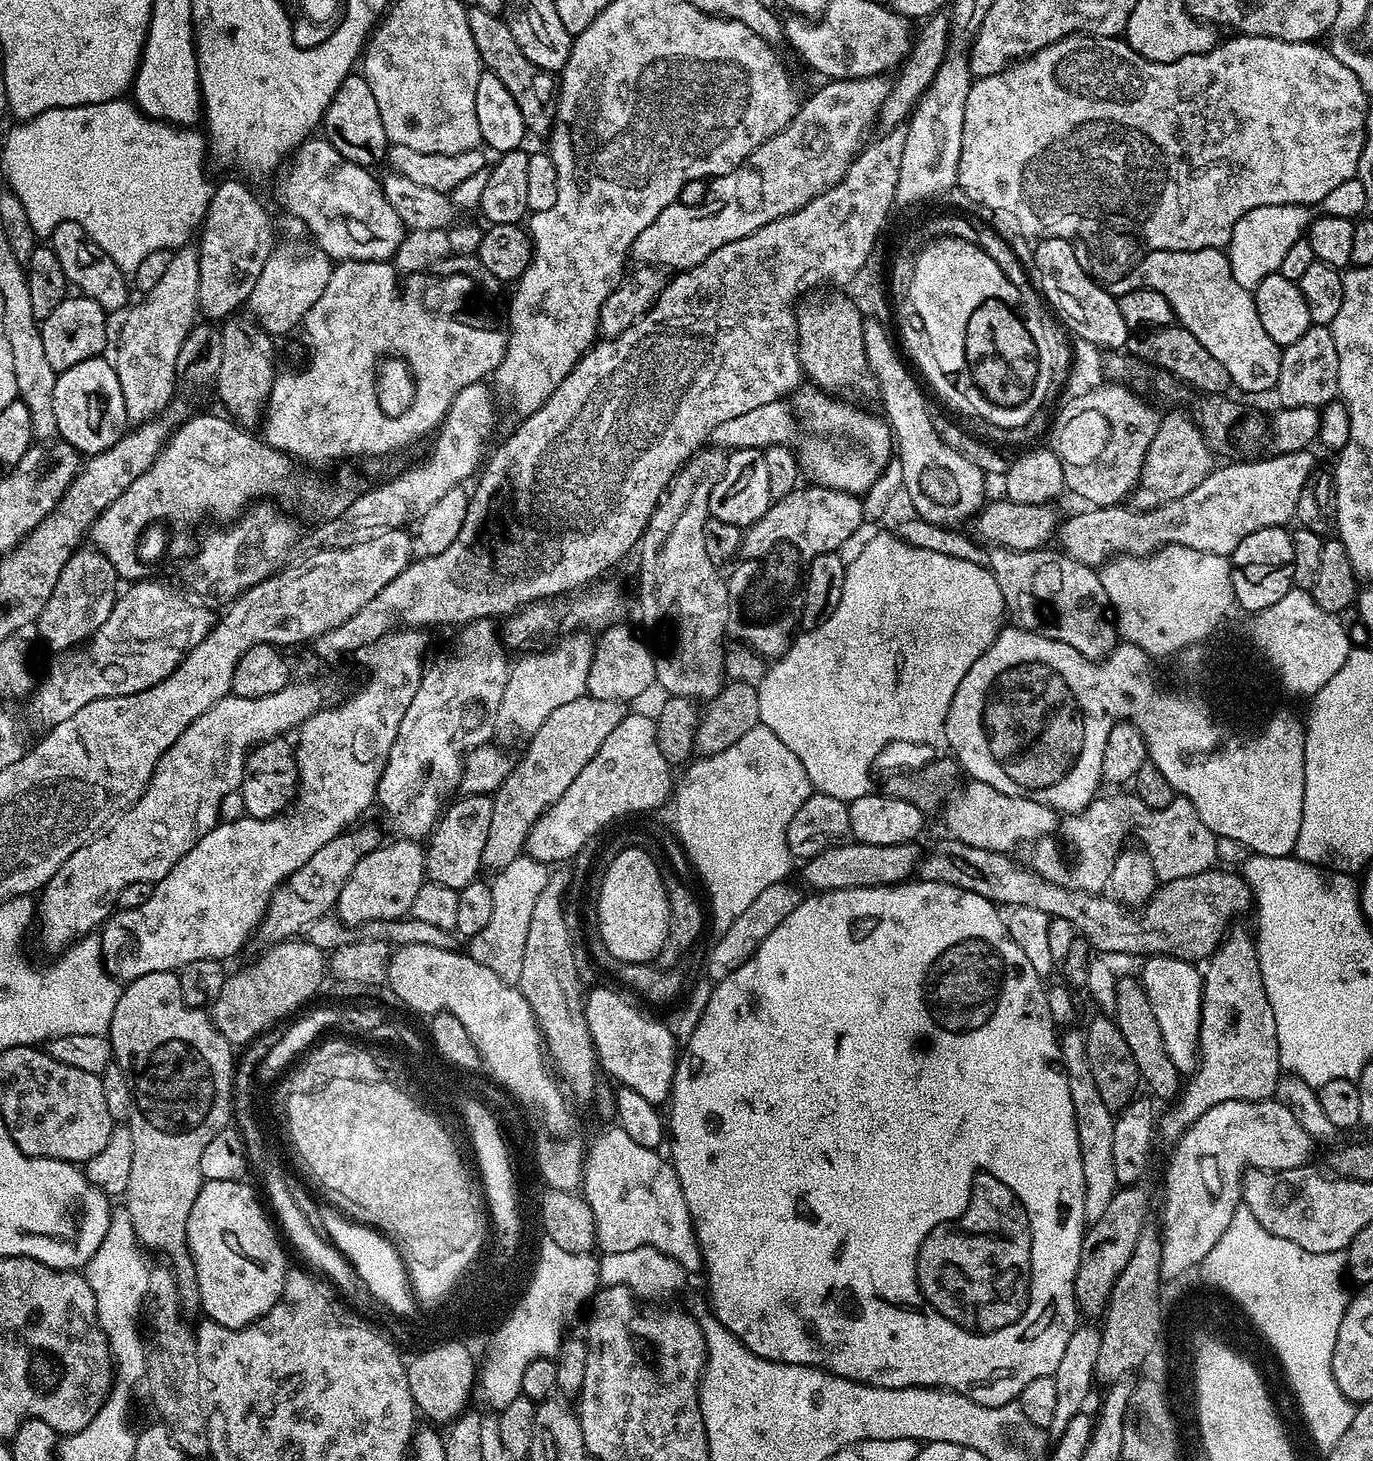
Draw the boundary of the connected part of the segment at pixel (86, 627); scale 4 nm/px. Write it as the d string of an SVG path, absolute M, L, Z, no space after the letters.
M77 547L65 559L62 574L54 586L54 594L50 594L50 602L46 602L40 615L40 618L50 616L54 622L64 626L64 630L68 632L66 640L62 638L66 634L56 634L56 638L42 636L43 643L49 649L54 646L66 646L70 650L70 642L78 646L78 638L84 640L84 634L90 634L90 630L97 631L102 622L106 621L118 597L118 587L116 588L118 574L114 566L105 556L97 552L95 547L84 547Z

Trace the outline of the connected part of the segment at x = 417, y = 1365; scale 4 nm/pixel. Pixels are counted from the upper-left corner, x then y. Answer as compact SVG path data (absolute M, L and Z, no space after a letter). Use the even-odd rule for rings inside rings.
M452 1338L447 1342L439 1342L431 1347L425 1347L418 1356L407 1361L408 1389L416 1411L421 1417L433 1420L433 1425L451 1425L458 1416L463 1416L469 1407L468 1399L472 1396L472 1388L478 1384L478 1366L472 1357L473 1349L467 1343ZM449 1342L449 1344L446 1344ZM468 1404L468 1405L467 1405Z

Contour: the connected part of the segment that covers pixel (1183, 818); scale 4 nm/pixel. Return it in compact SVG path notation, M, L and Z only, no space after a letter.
M1134 794L1102 796L1093 798L1081 812L1065 815L1059 821L1060 840L1045 838L1035 841L1035 871L1052 884L1079 892L1103 893L1109 887L1116 856L1125 847L1124 835L1128 828L1136 835L1135 843L1153 863L1157 881L1190 878L1207 872L1217 863L1218 838L1210 826L1198 818L1198 810L1194 810L1185 796L1177 796L1170 806L1161 808L1146 806Z

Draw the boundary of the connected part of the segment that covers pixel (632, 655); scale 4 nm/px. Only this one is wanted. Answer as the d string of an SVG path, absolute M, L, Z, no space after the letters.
M624 622L609 624L595 637L590 672L586 674L587 695L631 702L656 684L656 656Z

